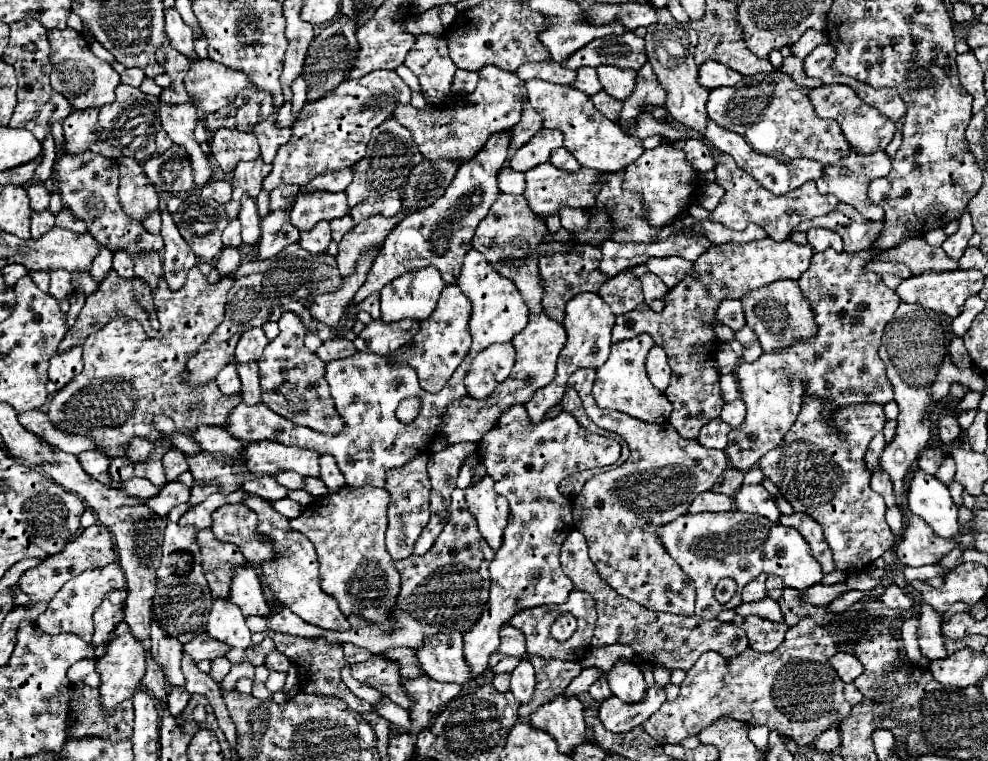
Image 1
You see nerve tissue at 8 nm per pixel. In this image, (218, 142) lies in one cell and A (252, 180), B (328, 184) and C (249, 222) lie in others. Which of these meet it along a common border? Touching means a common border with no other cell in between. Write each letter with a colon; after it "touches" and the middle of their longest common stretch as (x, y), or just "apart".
A: touches (243, 160)
B: apart
C: apart

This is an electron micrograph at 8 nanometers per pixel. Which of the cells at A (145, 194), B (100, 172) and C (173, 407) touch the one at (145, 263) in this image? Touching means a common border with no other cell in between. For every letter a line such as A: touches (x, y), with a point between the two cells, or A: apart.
A: apart
B: touches (146, 251)
C: touches (157, 281)

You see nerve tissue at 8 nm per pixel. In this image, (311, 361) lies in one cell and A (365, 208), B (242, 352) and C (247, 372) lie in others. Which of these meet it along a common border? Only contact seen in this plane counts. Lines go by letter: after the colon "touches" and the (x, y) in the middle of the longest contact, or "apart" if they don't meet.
A: apart
B: touches (263, 351)
C: touches (259, 381)

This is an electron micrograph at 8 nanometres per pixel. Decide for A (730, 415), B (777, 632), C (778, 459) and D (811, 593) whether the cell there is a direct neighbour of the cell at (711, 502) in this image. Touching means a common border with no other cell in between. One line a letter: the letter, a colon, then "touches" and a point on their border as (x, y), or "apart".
A: apart
B: apart
C: apart
D: apart

